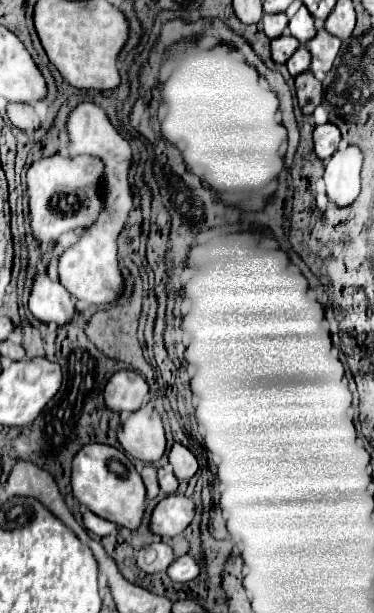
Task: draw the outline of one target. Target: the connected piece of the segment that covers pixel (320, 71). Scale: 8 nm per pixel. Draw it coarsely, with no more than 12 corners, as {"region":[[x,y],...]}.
{"region":[[321,22],[305,44],[309,70],[322,82],[339,52],[341,40]]}

